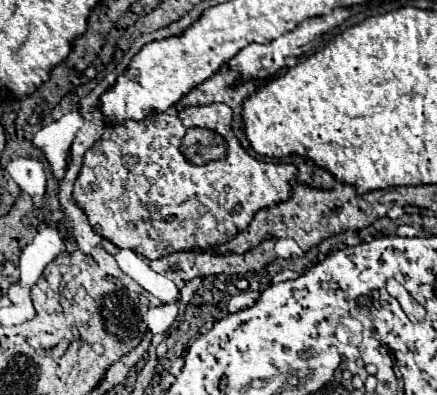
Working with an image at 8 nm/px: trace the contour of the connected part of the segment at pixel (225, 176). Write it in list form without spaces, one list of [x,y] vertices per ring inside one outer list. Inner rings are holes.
[[[207,104],[175,112],[169,110],[163,114],[151,114],[151,118],[143,118],[143,122],[115,124],[109,136],[97,140],[87,150],[81,174],[73,190],[73,198],[79,208],[85,210],[93,230],[119,248],[129,248],[149,260],[157,260],[181,250],[205,250],[221,246],[233,240],[243,228],[247,228],[257,210],[285,202],[291,196],[291,182],[297,178],[297,168],[293,164],[265,162],[251,156],[233,134],[231,118],[233,110],[227,104]],[[193,126],[211,128],[225,136],[229,144],[227,158],[209,162],[205,166],[189,164],[179,152],[179,144],[185,132]]]

